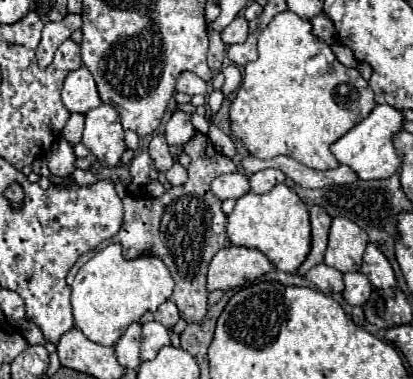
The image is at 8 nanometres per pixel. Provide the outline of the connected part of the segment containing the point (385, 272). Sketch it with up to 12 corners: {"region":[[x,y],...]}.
{"region":[[375,244],[363,256],[361,272],[375,288],[393,288],[395,274]]}

